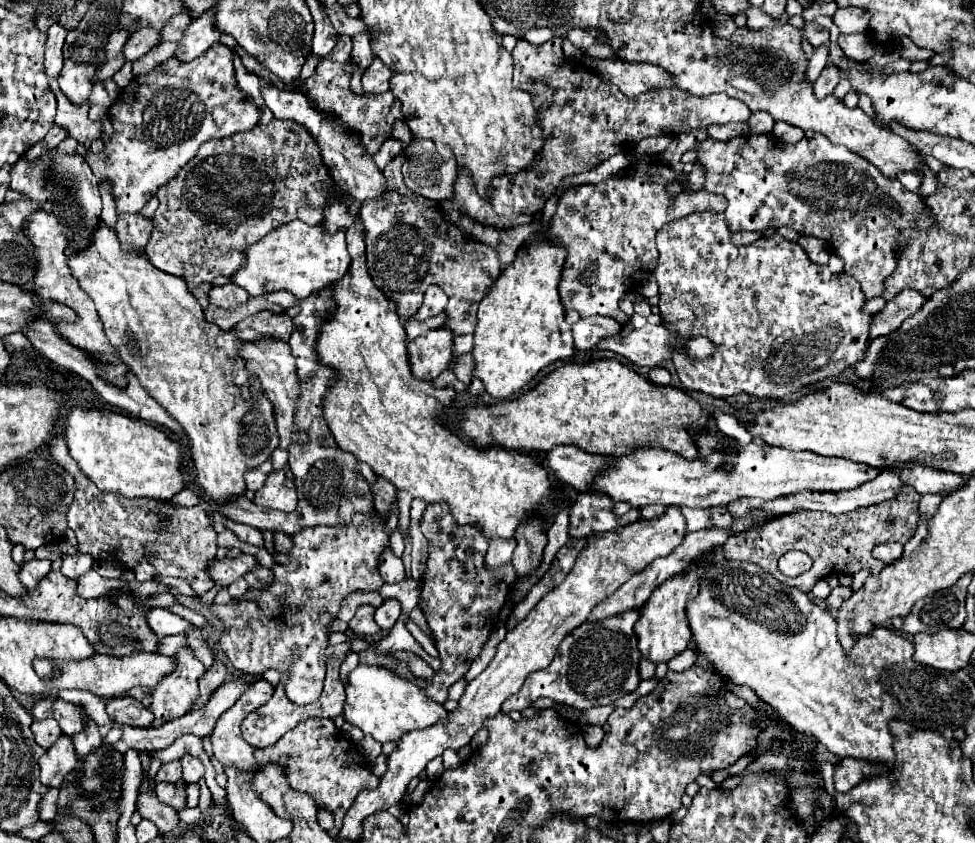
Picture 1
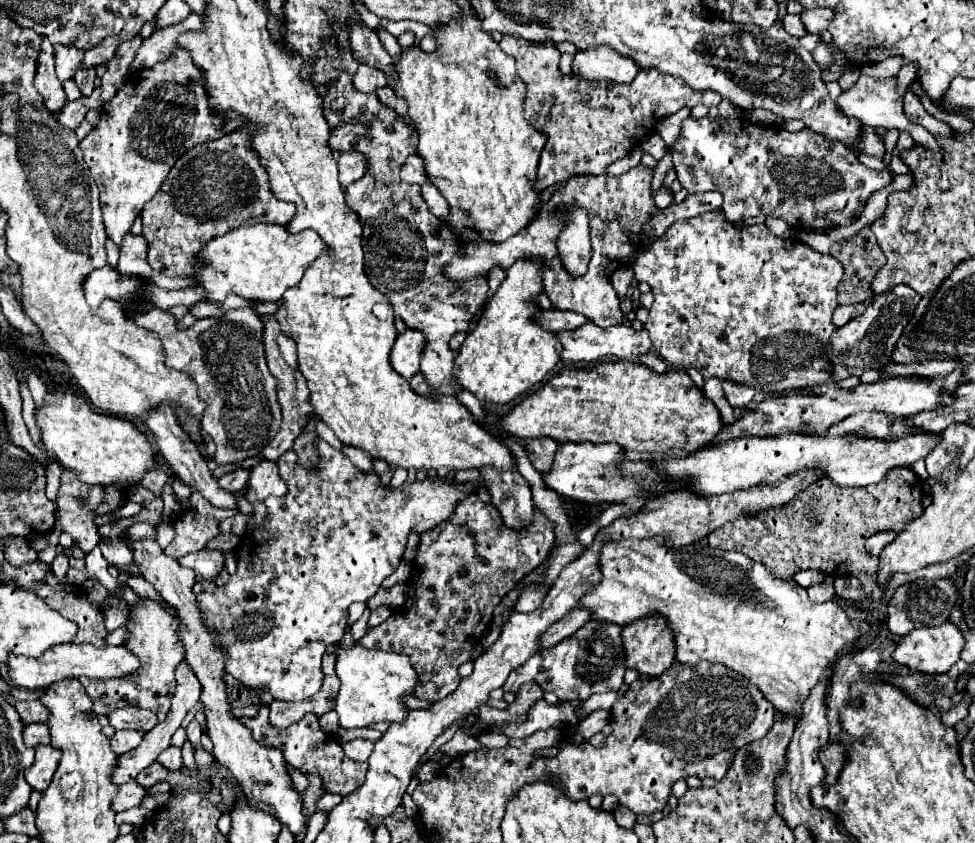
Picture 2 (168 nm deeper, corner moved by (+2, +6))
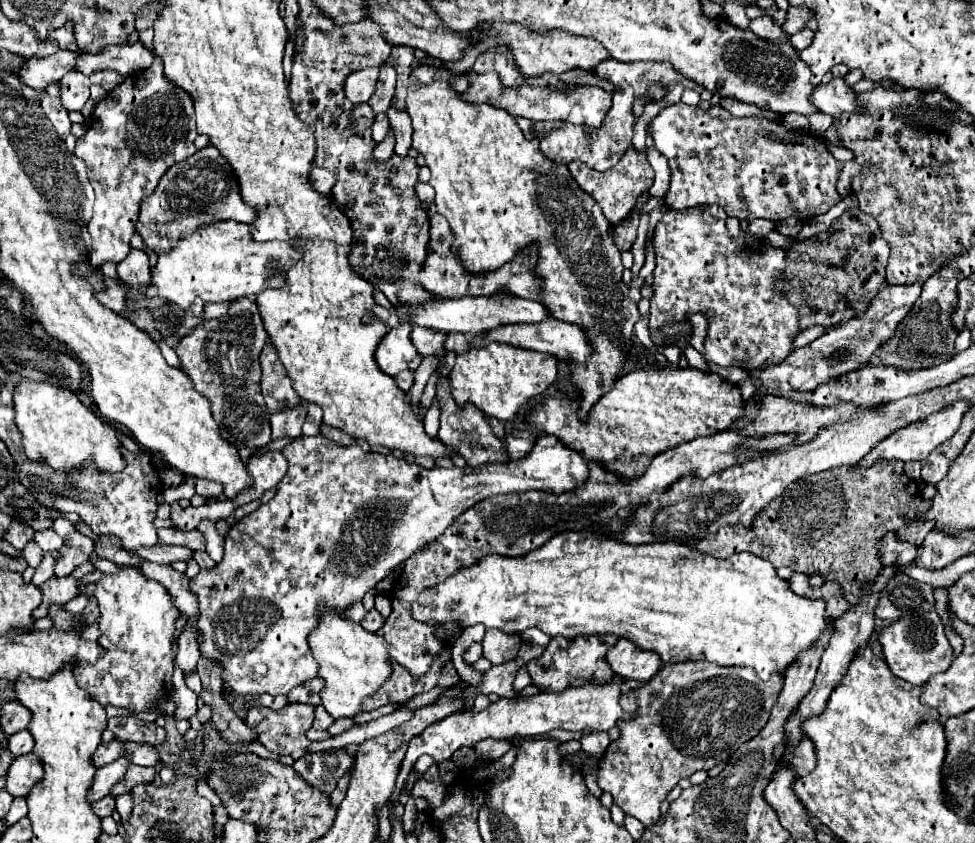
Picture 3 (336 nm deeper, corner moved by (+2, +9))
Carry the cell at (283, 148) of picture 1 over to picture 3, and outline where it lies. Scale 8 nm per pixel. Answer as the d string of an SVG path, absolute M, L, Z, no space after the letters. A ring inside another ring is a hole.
M209 144L163 174L157 190L141 202L137 232L155 254L165 254L177 246L181 238L197 232L197 228L223 220L253 224L257 220L257 208L243 202L239 180L231 164L213 144Z

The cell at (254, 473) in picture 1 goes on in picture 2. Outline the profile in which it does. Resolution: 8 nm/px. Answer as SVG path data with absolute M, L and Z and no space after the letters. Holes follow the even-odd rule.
M237 469L237 471L221 477L219 479L219 485L225 491L229 491L229 493L237 493L237 491L241 491L245 487L247 479L249 479L249 469Z

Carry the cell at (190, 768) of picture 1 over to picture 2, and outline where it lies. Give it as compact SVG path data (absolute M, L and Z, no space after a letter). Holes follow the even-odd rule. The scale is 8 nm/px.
M171 745L169 749L165 749L165 751L161 751L161 753L159 753L157 763L161 763L165 769L177 771L177 769L183 765L183 759L181 759L181 749Z

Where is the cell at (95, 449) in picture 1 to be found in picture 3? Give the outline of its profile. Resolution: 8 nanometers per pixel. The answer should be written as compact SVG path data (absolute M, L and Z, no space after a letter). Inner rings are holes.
M21 380L15 386L15 424L23 434L25 454L31 460L49 464L55 470L79 470L85 460L93 458L95 466L101 472L121 472L127 466L127 460L121 452L121 440L117 430L103 422L95 412L85 406L75 392L63 390L47 382Z

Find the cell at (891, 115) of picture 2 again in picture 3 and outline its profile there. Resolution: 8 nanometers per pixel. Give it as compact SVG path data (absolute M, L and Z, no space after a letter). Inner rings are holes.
M835 78L829 84L817 86L813 92L813 104L823 114L831 114L833 118L865 112L863 104L857 98L857 92L843 78Z

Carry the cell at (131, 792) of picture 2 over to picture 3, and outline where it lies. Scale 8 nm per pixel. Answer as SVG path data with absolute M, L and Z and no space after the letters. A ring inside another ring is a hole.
M105 796L105 798L101 798L99 802L93 804L93 808L97 810L97 816L101 816L101 818L111 816L111 812L115 810L115 796Z

